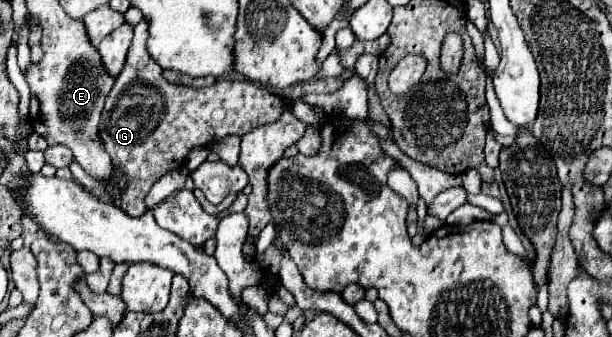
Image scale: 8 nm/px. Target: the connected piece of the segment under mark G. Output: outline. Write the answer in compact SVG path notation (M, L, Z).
M142 20L134 28L124 68L108 92L98 130L104 150L128 178L128 188L120 198L120 208L128 216L142 216L148 210L144 198L152 184L170 170L170 164L186 162L192 148L214 144L230 134L248 134L258 126L276 122L284 112L280 96L252 82L222 78L208 88L190 88L168 82L162 76L162 68L148 58L146 38L148 22Z

